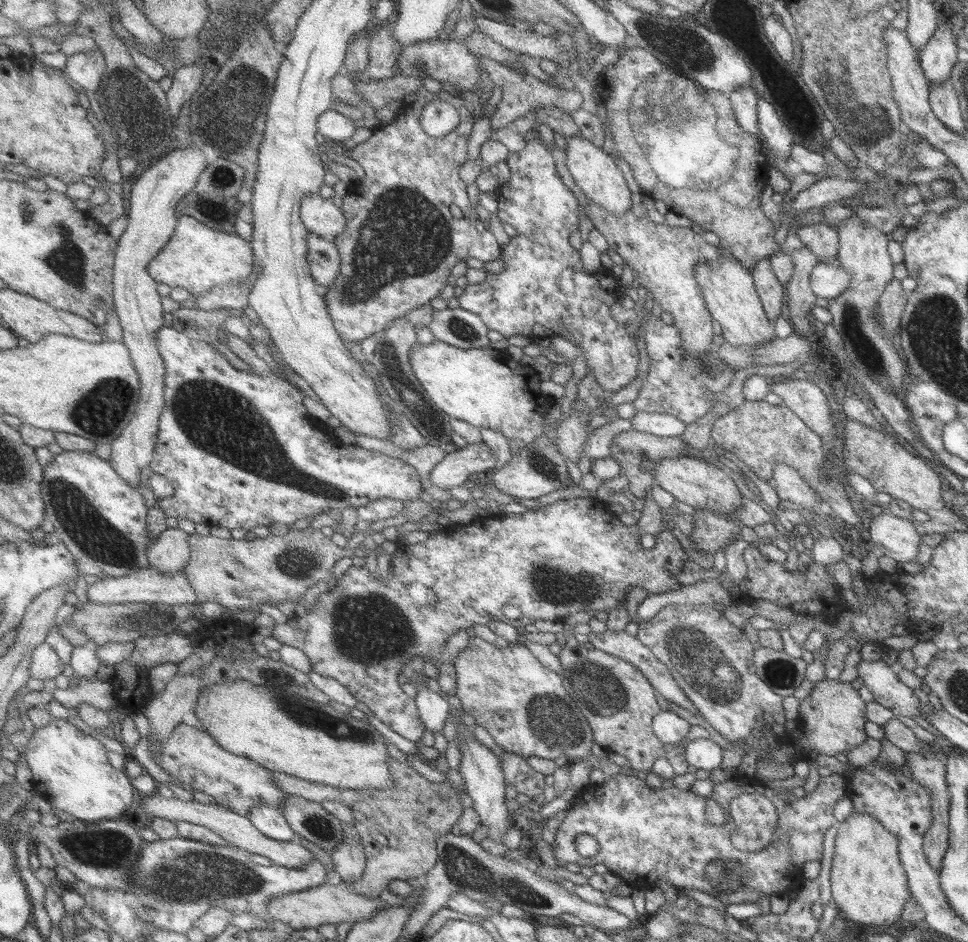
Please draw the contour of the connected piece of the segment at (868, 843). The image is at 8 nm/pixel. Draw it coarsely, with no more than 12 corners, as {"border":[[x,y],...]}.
{"border":[[867,813],[836,823],[831,901],[855,924],[910,898],[898,842]]}

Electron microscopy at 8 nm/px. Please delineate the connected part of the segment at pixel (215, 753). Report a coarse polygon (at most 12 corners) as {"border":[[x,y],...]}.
{"border":[[180,724],[149,731],[164,772],[249,816],[289,794],[258,762]]}

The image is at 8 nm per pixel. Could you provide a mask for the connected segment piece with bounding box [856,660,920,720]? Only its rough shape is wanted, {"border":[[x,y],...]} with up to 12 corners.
{"border":[[883,661],[856,666],[863,686],[894,714],[918,720],[919,699]]}

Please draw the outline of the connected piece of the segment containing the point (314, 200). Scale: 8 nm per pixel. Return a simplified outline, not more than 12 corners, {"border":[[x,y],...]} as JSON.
{"border":[[319,193],[303,199],[310,234],[332,242],[347,230],[342,207]]}

